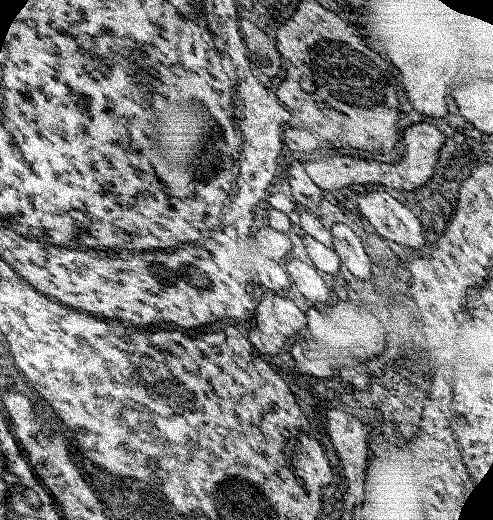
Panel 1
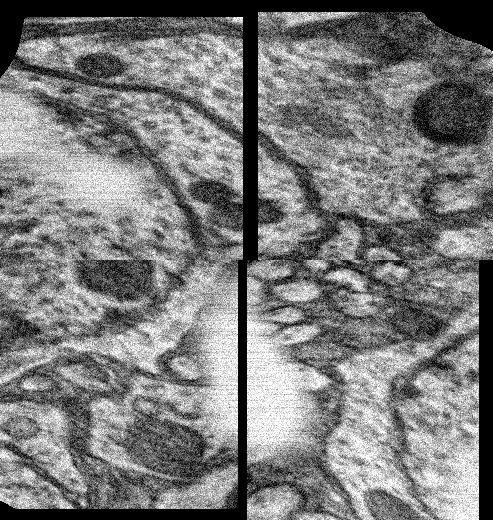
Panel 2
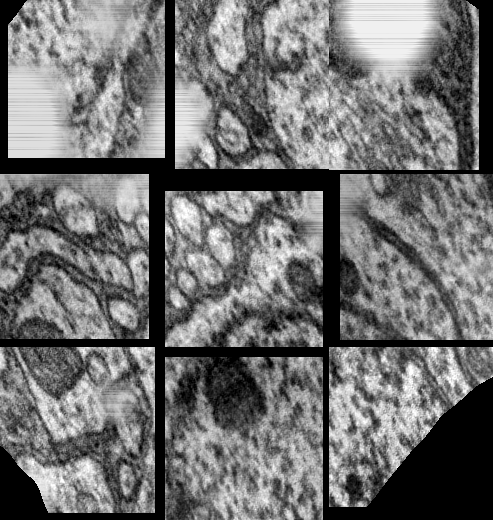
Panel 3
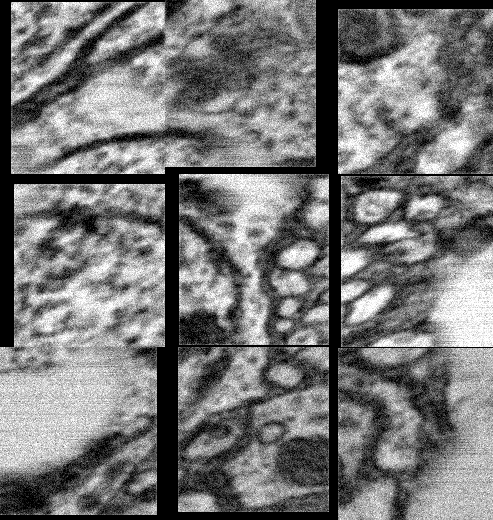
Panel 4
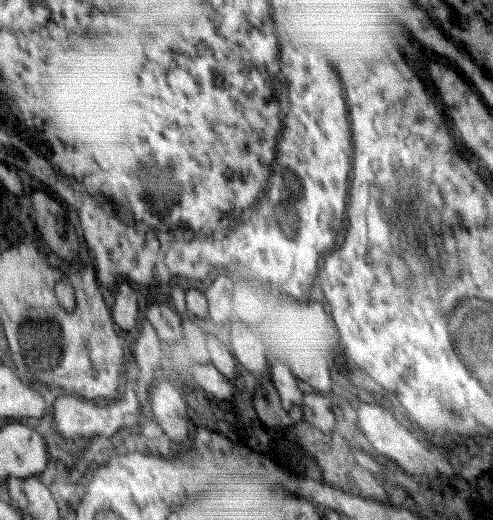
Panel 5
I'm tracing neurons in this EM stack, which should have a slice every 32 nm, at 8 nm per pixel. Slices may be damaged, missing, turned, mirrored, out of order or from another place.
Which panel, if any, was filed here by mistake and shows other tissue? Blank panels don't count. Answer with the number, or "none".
none

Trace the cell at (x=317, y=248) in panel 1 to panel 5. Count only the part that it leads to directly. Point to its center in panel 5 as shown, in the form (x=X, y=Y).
(x=220, y=357)

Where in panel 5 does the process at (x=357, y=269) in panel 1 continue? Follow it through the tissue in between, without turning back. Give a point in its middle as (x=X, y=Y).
(x=219, y=387)

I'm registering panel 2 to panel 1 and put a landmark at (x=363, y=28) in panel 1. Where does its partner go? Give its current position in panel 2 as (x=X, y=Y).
(x=133, y=482)

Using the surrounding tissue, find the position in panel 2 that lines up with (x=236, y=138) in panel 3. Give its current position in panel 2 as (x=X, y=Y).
(x=379, y=258)

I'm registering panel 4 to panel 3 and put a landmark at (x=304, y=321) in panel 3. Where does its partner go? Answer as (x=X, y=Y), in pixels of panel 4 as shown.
(x=184, y=225)

